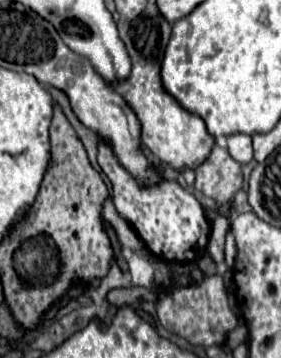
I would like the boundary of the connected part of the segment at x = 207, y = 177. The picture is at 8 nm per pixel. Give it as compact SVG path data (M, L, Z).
M215 145L207 161L201 167L197 167L195 173L197 173L197 179L193 187L203 195L213 197L219 211L227 215L231 211L233 195L243 185L241 165L235 159L231 159L227 149Z

